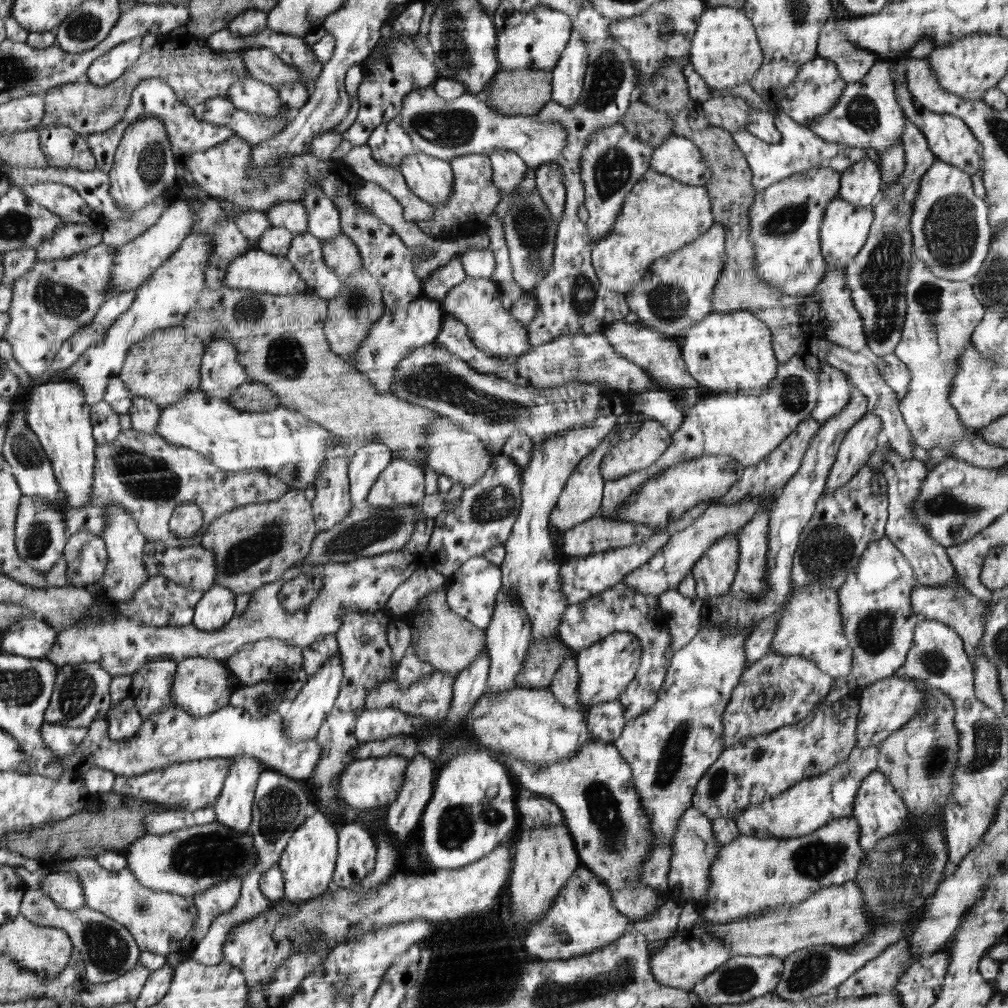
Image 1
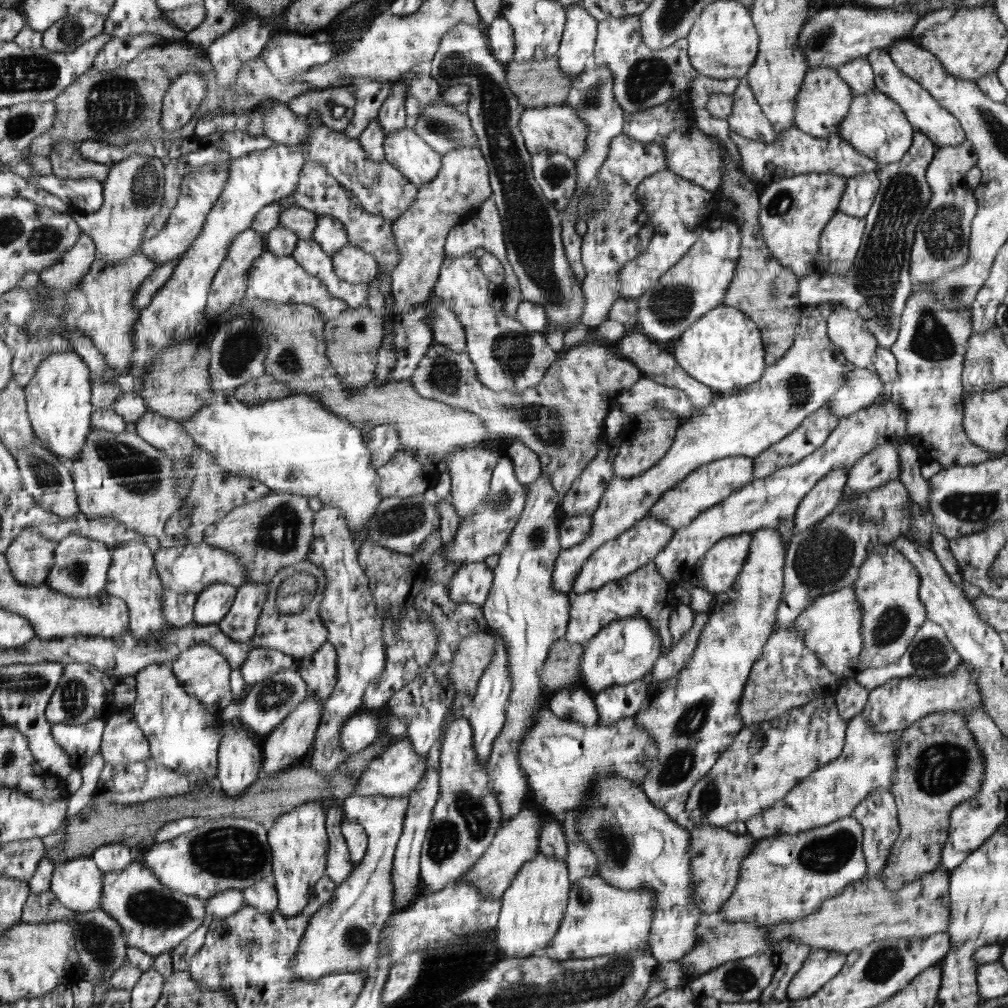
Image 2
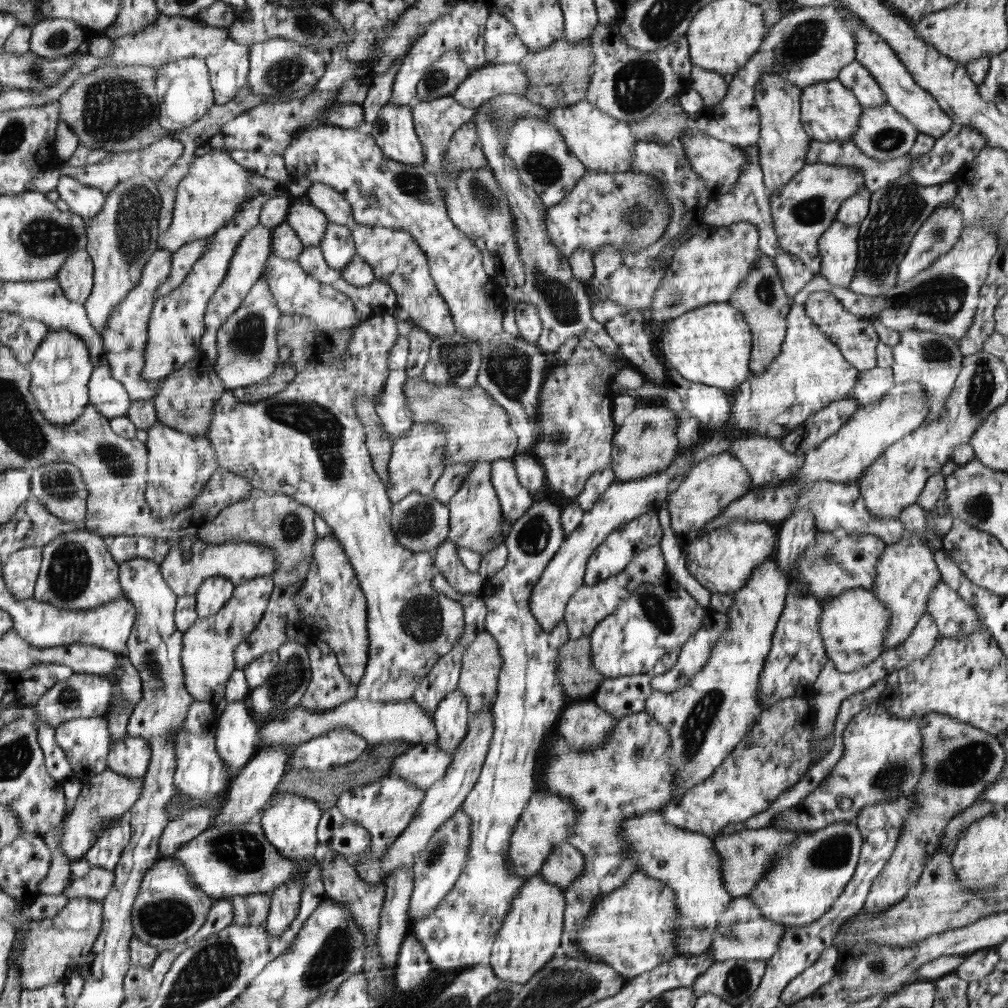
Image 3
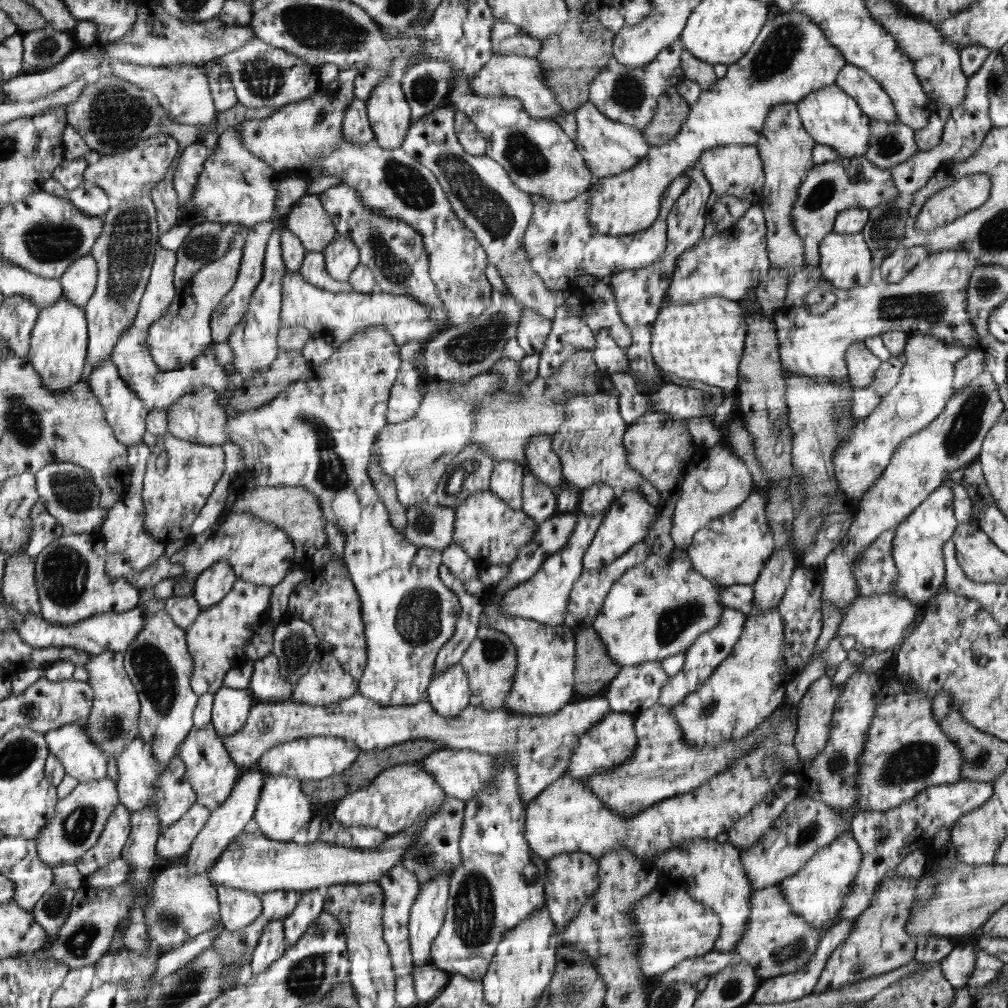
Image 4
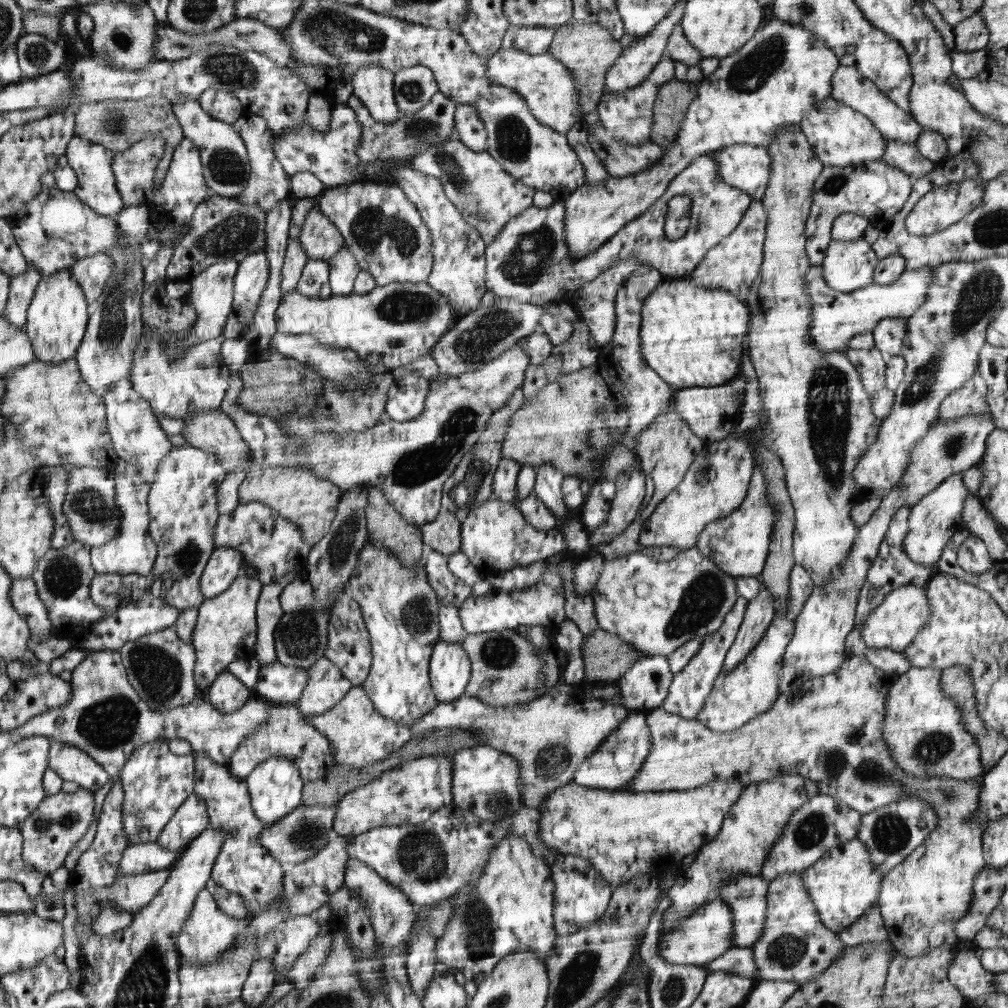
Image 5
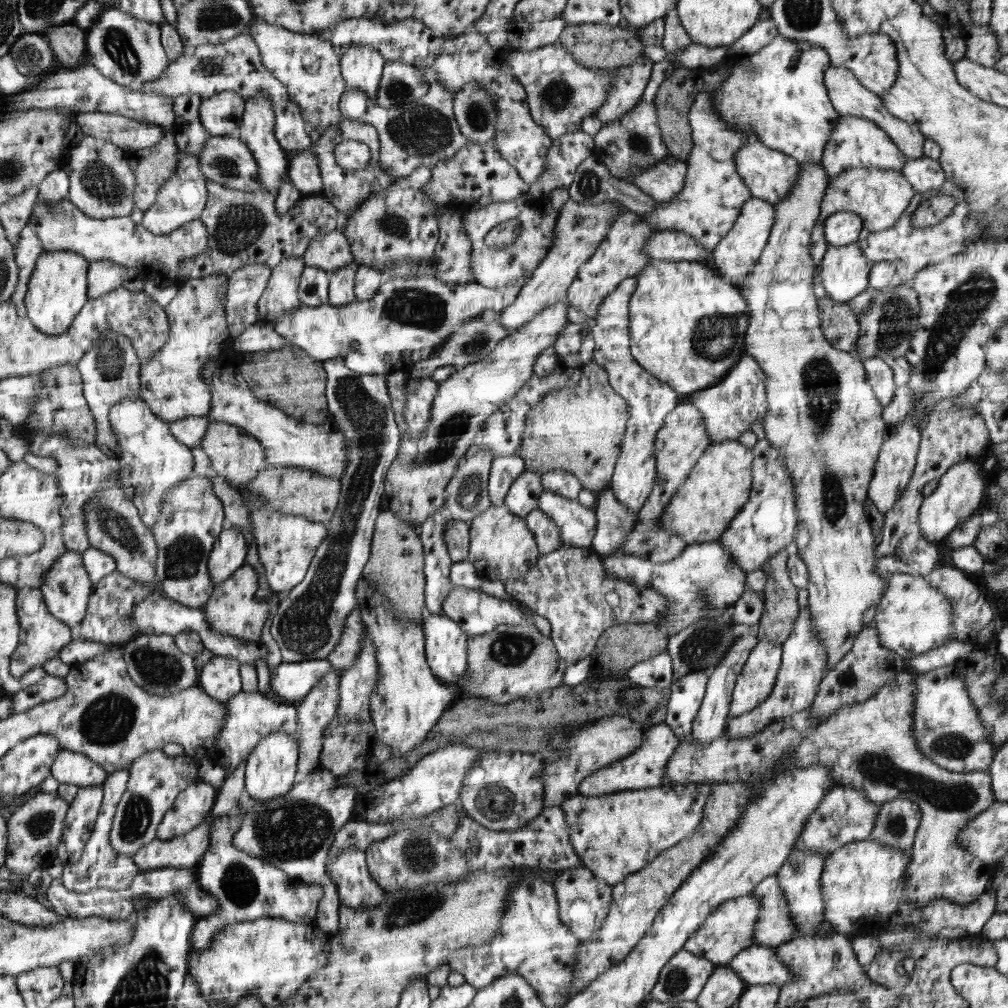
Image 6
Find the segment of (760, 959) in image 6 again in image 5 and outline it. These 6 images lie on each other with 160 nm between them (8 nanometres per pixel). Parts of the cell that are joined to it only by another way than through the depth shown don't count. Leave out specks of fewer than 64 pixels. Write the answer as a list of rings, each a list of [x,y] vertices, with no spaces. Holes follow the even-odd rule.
[[[732,947],[724,952],[724,955],[703,967],[704,970],[707,970],[707,974],[722,971],[733,973],[743,978],[758,980],[758,970],[756,970],[752,953],[752,948]]]

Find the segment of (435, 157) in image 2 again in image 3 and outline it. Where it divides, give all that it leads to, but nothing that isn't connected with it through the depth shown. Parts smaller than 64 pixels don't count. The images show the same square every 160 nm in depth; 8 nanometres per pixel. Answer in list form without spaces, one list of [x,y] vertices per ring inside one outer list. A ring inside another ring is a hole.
[[[388,101],[372,123],[370,135],[392,160],[425,167],[425,154],[415,131],[412,107]]]

